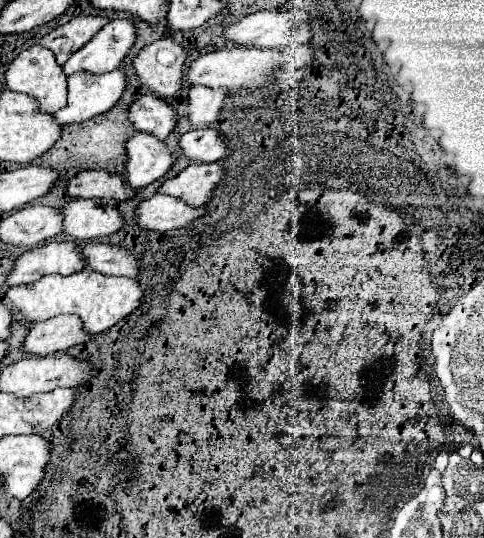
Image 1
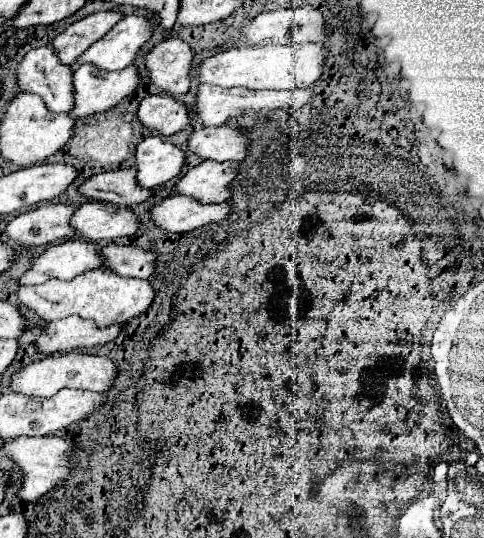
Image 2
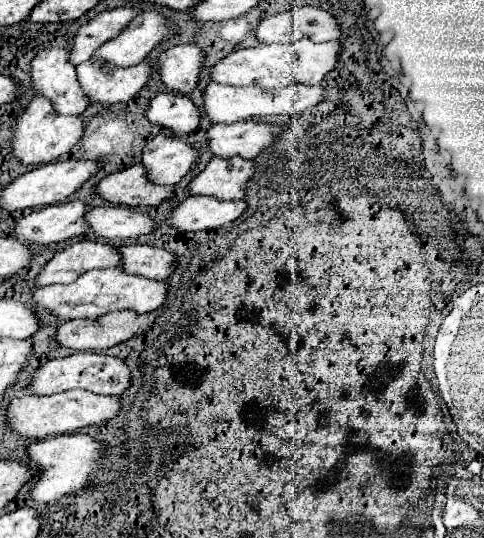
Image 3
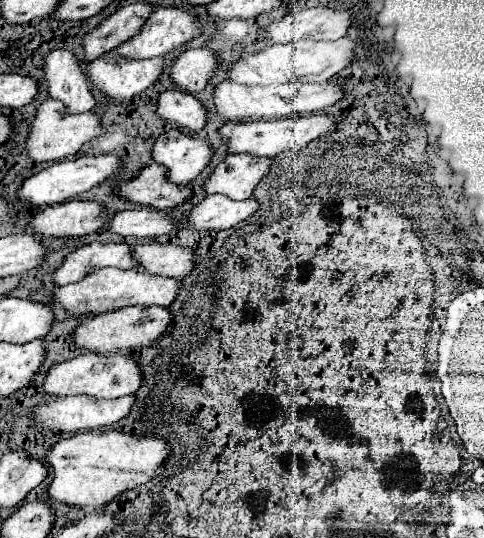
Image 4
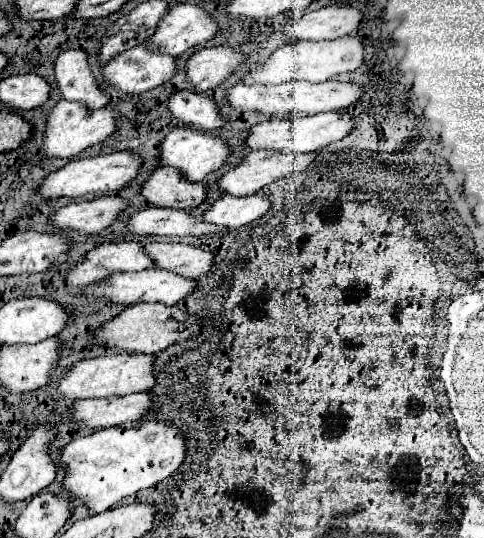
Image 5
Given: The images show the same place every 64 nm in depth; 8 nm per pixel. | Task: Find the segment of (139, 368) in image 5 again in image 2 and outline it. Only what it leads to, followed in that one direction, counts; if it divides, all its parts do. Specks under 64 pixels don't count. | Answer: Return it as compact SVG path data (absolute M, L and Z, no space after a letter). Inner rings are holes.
M70 352L62 356L48 356L44 360L32 362L14 374L10 388L26 396L52 396L62 388L80 388L92 392L108 392L118 376L118 366L106 356L92 356L84 352Z

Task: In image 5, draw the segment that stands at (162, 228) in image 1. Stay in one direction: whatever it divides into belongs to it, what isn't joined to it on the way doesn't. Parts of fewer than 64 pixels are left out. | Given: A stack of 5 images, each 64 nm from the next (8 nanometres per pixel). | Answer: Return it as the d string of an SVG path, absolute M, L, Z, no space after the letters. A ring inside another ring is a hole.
M224 194L204 214L204 220L218 224L218 226L240 228L240 226L246 226L246 224L262 218L270 210L270 206L272 206L270 200L264 196L258 196L258 194L252 194L252 196Z

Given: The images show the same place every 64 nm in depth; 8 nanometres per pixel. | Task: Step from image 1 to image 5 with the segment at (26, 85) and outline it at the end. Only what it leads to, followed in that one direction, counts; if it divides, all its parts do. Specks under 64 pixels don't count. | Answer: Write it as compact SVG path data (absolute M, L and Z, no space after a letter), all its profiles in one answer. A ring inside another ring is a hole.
M84 50L62 52L54 64L54 74L62 98L82 102L94 110L110 104L110 98L100 90L92 74L92 68L88 64L88 54Z

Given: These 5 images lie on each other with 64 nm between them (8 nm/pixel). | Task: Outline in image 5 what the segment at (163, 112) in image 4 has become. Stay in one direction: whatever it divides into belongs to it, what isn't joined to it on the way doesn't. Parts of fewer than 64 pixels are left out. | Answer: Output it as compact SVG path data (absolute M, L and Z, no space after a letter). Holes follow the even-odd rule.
M192 90L174 92L168 98L168 108L174 118L196 130L220 130L226 126L226 118L220 114L220 106L212 96L206 94Z

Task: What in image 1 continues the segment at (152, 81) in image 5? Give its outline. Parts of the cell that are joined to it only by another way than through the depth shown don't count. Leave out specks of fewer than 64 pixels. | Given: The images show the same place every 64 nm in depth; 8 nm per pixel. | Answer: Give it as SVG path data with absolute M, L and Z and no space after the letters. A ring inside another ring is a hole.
M122 70L106 74L78 72L68 76L68 106L58 110L54 118L62 124L80 124L110 110L128 86Z

